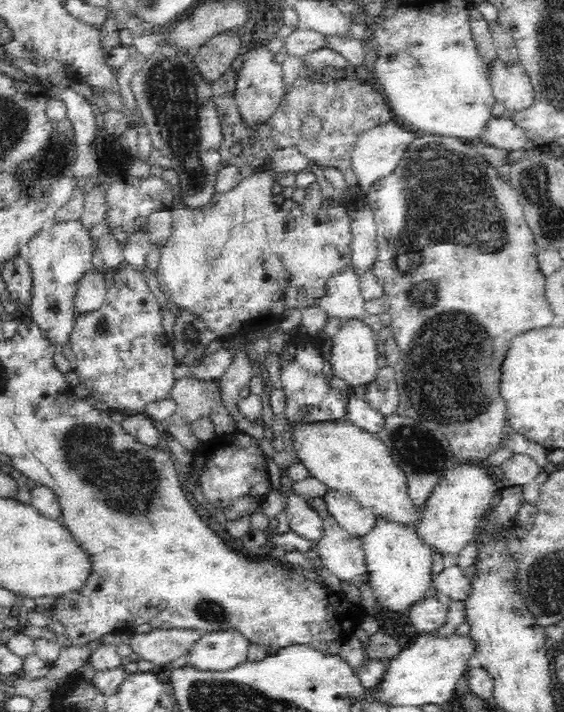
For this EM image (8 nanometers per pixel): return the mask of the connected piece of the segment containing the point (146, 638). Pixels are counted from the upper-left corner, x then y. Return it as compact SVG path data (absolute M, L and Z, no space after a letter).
M152 629L151 632L146 634L136 633L130 638L129 645L132 647L133 653L140 656L140 660L147 660L152 664L166 664L166 662L172 662L188 653L188 649L194 646L194 642L196 642L196 636L200 635L200 632L196 631Z

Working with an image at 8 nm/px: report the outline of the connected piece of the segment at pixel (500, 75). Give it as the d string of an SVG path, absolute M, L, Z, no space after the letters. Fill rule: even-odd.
M498 57L487 64L487 75L498 104L506 114L520 112L533 103L533 88L524 67Z

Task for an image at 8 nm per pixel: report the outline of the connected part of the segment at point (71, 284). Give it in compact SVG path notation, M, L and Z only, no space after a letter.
M80 217L52 221L32 236L24 249L33 278L29 300L32 322L40 325L44 335L58 348L68 344L77 317L73 302L78 282L86 272L95 270L92 262L94 244L90 229L82 223Z

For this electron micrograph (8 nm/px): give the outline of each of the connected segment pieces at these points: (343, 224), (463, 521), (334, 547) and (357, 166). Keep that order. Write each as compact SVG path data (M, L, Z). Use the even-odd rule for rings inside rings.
M298 148L296 149L285 149L284 151L277 151L275 156L271 159L268 164L264 164L262 168L258 168L256 173L252 176L245 178L240 185L231 192L225 194L218 194L216 202L214 204L208 203L201 207L188 207L184 203L183 186L181 186L180 176L176 170L171 167L164 170L161 178L170 185L172 193L174 193L174 200L168 211L171 213L171 228L168 238L165 241L166 244L162 246L160 264L158 268L153 271L156 276L156 282L162 294L169 300L170 306L174 309L183 310L183 312L189 312L197 316L203 322L209 330L211 330L217 337L231 338L233 336L244 335L245 333L252 332L256 328L263 328L268 326L274 316L282 316L282 312L286 309L298 308L298 310L304 310L304 308L314 308L314 306L320 307L319 300L322 296L326 296L326 284L333 275L340 274L342 270L350 267L353 264L353 249L352 249L352 218L348 214L348 204L344 203L341 197L334 197L332 199L321 202L321 208L317 211L304 214L304 211L300 212L300 216L293 216L292 211L282 211L281 208L276 207L275 199L273 199L272 188L277 180L278 173L294 172L299 173L300 171L308 170L308 160L304 159Z
M466 459L447 468L424 504L424 514L416 526L417 535L435 552L457 556L473 538L482 516L488 511L494 496L500 493L491 469L482 461Z
M310 495L305 502L323 522L323 537L317 541L316 551L325 570L356 587L367 584L362 542L348 534L328 512L324 496Z
M388 122L388 124L382 124L363 132L356 140L351 154L351 167L359 181L357 186L360 189L368 189L378 180L391 176L416 138L420 138L420 134L414 134L414 132L398 126L396 122Z

